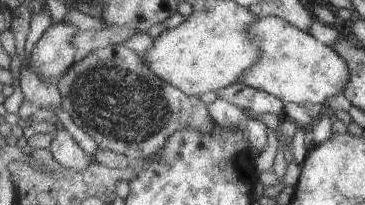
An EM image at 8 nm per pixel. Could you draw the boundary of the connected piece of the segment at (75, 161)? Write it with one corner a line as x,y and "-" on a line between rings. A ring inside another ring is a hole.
66,130
58,131
54,140
47,141
47,148
54,159
63,167
81,171
91,165
92,156
85,153
79,143

